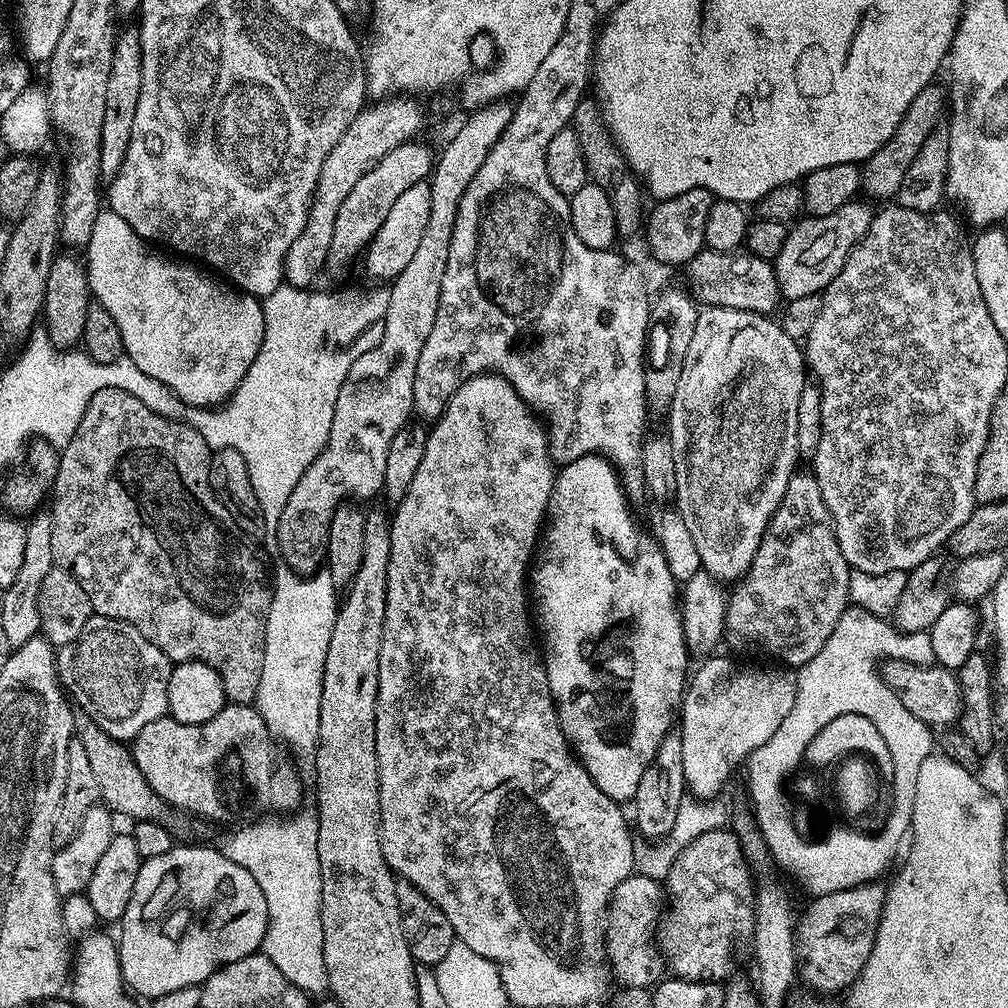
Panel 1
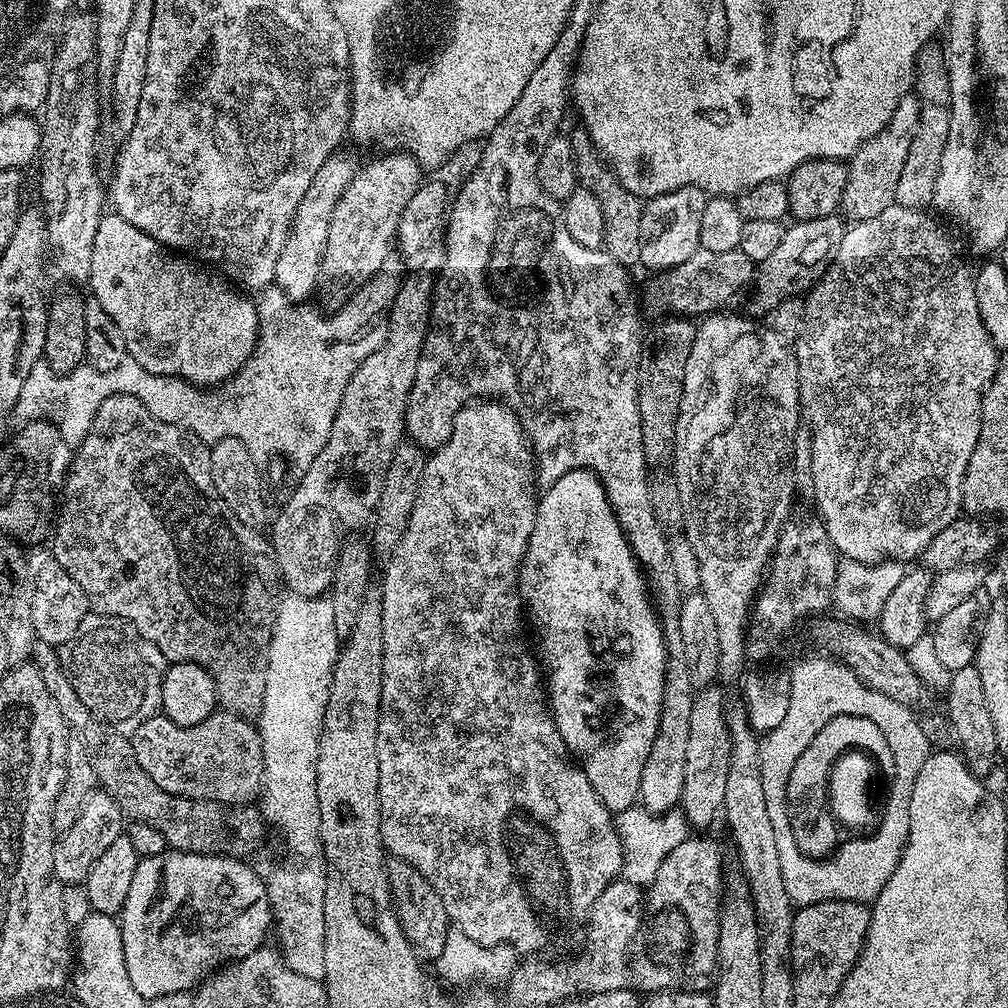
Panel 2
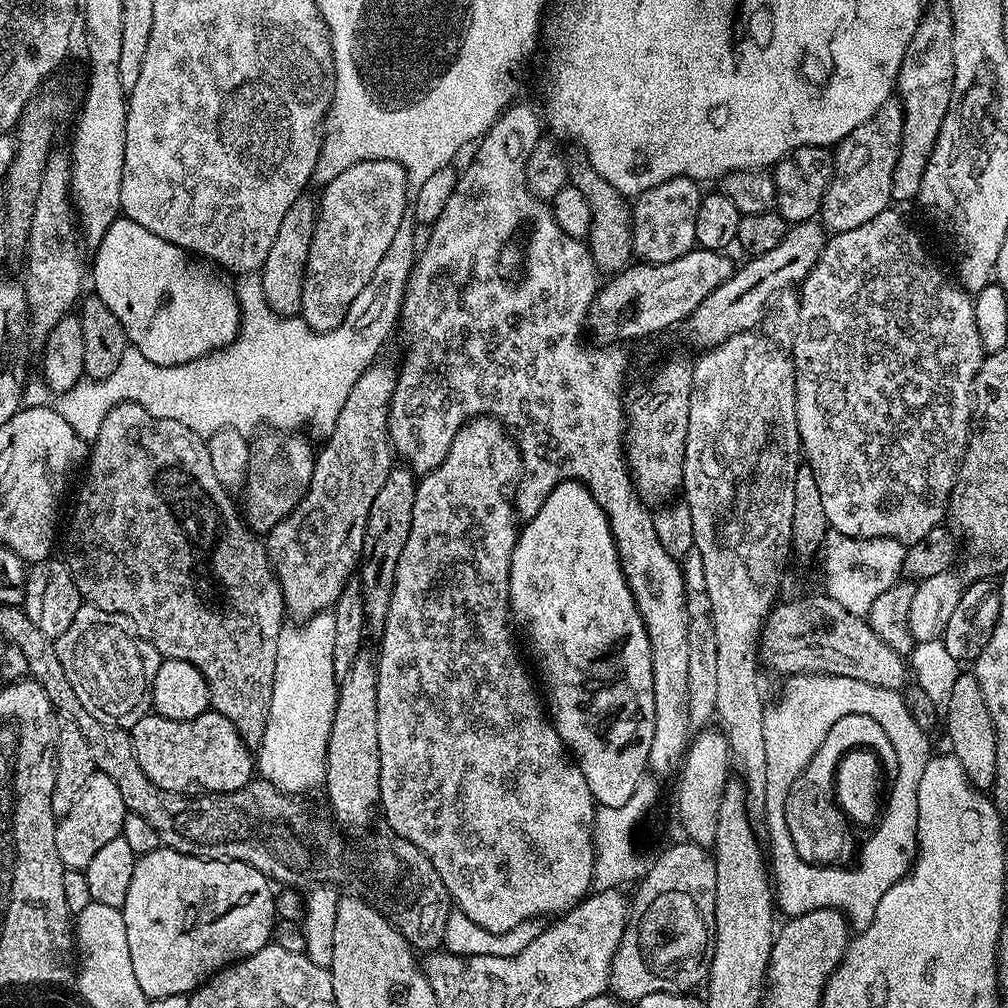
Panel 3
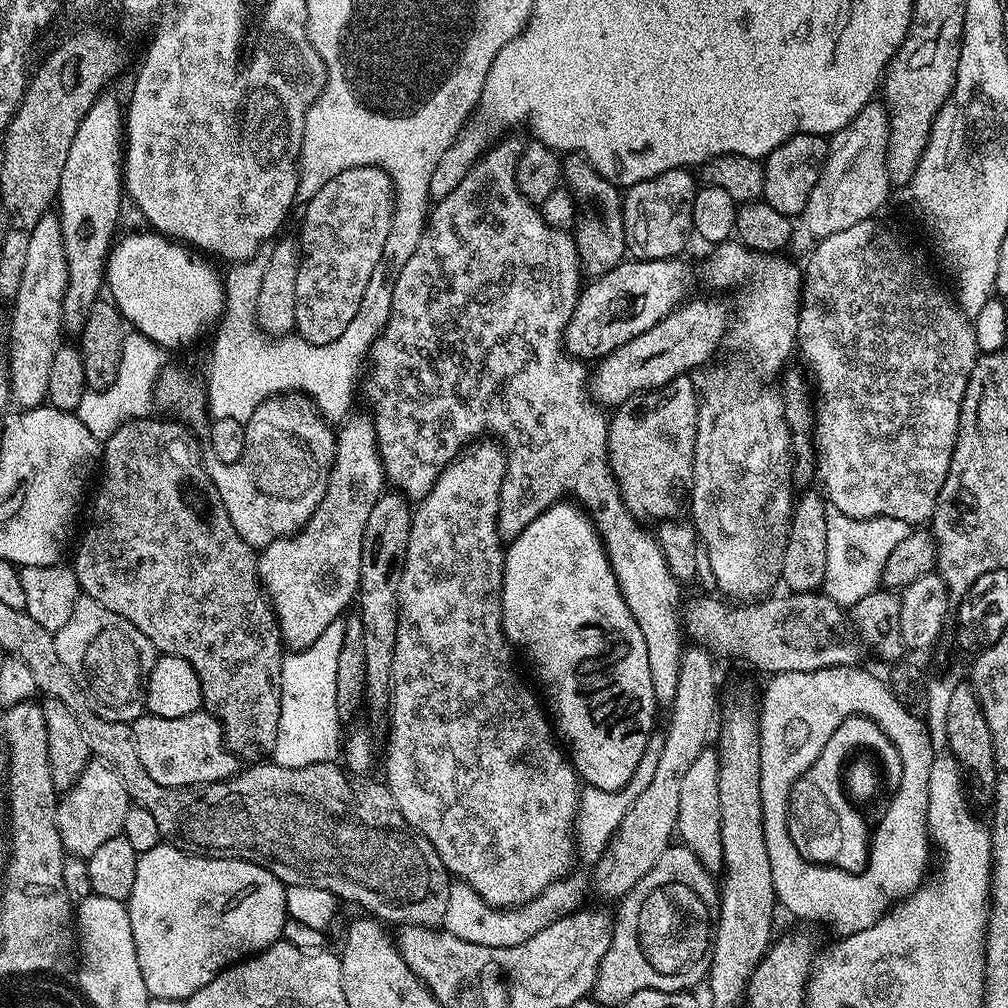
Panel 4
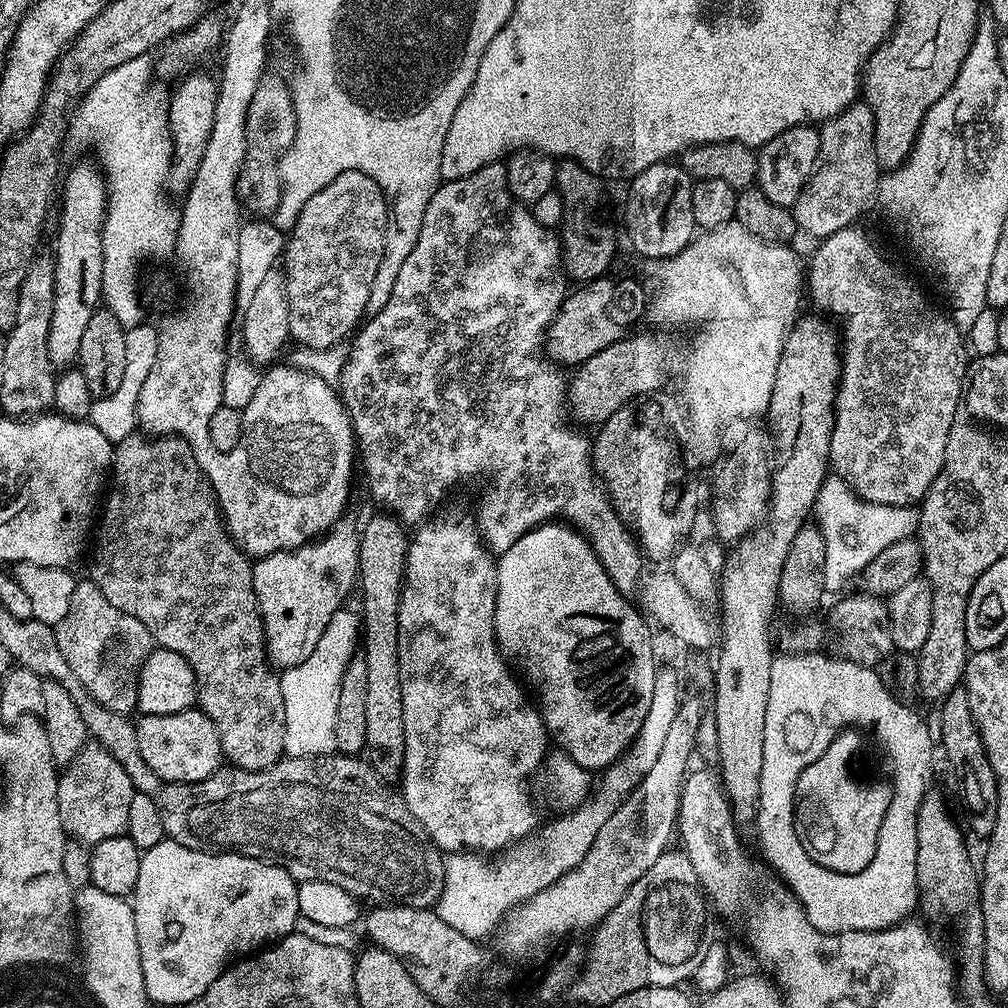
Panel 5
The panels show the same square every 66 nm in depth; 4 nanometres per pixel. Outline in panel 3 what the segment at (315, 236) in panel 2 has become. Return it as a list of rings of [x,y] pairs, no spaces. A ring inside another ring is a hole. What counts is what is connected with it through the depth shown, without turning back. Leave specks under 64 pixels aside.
[[[311,195],[300,196],[290,210],[286,210],[286,218],[282,218],[282,226],[274,237],[266,260],[258,271],[264,297],[270,307],[280,316],[300,316],[302,306],[302,284],[306,274],[306,264],[310,258],[310,244],[314,238],[316,225],[317,201]]]

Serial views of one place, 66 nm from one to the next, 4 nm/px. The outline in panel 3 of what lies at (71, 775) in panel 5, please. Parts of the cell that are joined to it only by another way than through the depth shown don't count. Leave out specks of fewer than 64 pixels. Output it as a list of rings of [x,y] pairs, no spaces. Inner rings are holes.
[[[92,776],[90,782],[86,782],[82,794],[78,794],[78,802],[70,806],[70,814],[59,817],[56,826],[54,846],[65,869],[88,868],[90,858],[94,858],[94,854],[98,854],[98,850],[102,850],[106,842],[120,836],[125,815],[126,809],[122,802],[122,794],[118,794],[118,786],[114,786],[114,782],[105,776]]]

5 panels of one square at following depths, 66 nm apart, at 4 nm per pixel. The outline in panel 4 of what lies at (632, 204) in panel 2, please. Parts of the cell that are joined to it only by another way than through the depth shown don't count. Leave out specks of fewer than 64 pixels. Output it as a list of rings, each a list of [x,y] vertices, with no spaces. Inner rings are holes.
[[[569,152],[562,160],[562,180],[572,192],[573,198],[578,205],[578,216],[574,229],[574,239],[576,242],[576,254],[580,258],[581,269],[589,277],[595,278],[614,270],[626,258],[626,234],[624,233],[624,197],[621,189],[615,184],[611,184],[594,166],[589,162],[587,156],[582,156],[578,152]]]

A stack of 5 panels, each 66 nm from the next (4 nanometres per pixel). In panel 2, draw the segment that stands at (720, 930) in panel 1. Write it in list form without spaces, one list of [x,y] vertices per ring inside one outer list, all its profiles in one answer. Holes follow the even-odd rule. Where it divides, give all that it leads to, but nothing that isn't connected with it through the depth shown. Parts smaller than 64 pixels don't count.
[[[707,835],[697,840],[686,839],[667,852],[654,878],[642,887],[644,917],[639,917],[634,932],[640,956],[622,968],[623,987],[633,997],[659,988],[696,992],[713,987],[713,973],[718,968],[720,901],[725,891],[724,852],[718,841]]]

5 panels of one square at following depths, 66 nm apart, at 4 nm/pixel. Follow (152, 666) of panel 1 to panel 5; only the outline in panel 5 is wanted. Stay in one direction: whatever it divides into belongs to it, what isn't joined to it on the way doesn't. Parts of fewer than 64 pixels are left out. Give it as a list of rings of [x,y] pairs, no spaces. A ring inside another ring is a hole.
[[[84,578],[77,583],[74,594],[70,594],[70,608],[55,629],[58,650],[62,650],[62,658],[66,658],[84,689],[99,704],[106,706],[106,710],[131,713],[136,708],[136,678],[140,674],[140,665],[154,647],[146,626],[142,626],[136,616],[106,602],[102,590],[98,590],[91,579]]]

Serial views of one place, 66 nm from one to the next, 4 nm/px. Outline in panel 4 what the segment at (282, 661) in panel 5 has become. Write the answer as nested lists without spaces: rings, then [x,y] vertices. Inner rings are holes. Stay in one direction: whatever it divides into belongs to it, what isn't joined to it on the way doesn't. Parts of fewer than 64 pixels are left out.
[[[349,415],[339,425],[336,435],[336,461],[329,474],[329,484],[313,516],[290,536],[278,538],[259,549],[256,565],[260,583],[268,593],[280,626],[280,639],[289,649],[299,650],[310,646],[320,637],[326,626],[341,619],[340,612],[349,611],[348,603],[357,599],[360,590],[360,567],[362,566],[362,530],[366,530],[366,518],[374,510],[381,492],[386,488],[382,458],[376,441],[376,431],[371,415]]]

